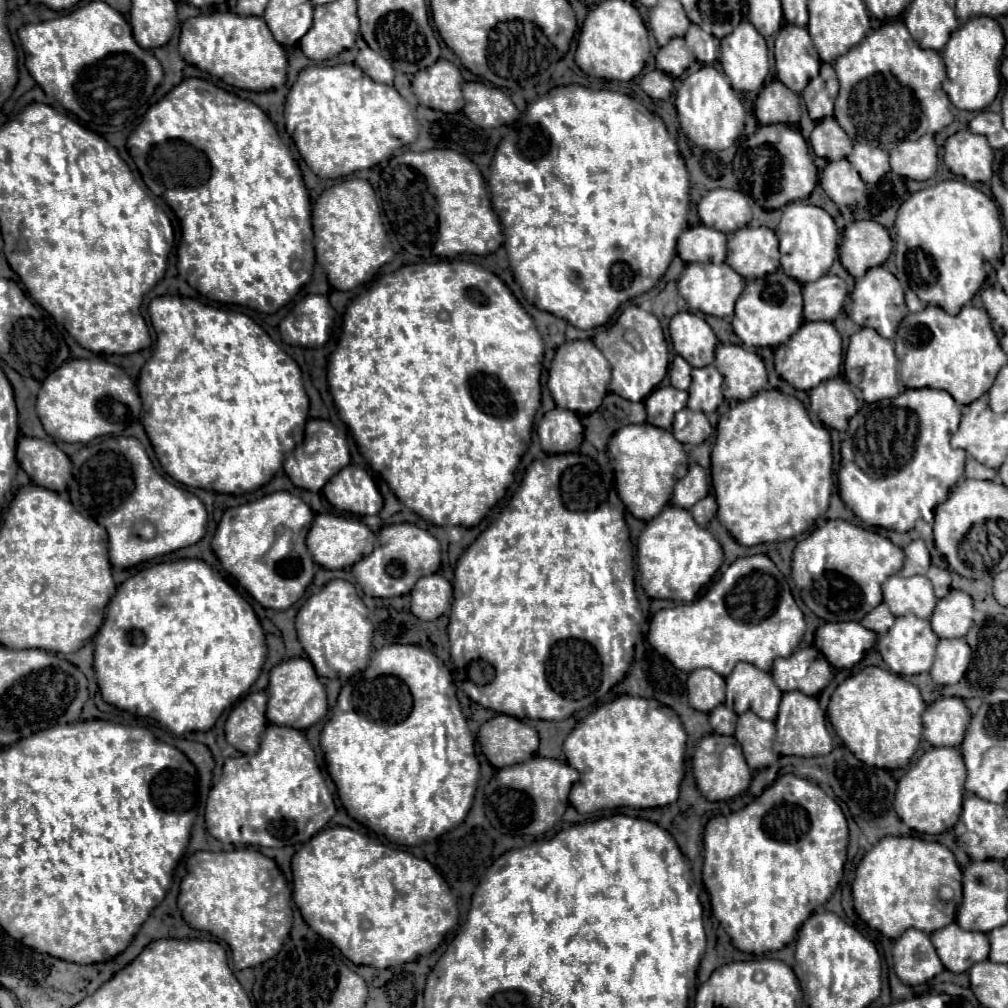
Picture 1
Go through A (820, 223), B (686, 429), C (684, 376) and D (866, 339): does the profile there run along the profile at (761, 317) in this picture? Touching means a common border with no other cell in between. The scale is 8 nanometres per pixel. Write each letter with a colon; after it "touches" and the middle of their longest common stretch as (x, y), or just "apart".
A: touches (791, 277)
B: apart
C: apart
D: apart

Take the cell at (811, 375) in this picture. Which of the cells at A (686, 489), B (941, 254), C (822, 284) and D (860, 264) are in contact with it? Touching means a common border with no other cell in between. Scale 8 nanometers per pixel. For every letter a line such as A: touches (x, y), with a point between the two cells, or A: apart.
A: apart
B: apart
C: touches (819, 320)
D: apart

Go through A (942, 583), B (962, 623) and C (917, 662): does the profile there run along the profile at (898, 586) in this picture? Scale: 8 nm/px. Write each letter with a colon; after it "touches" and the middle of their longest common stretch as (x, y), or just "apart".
A: touches (932, 587)
B: touches (934, 607)
C: touches (909, 612)

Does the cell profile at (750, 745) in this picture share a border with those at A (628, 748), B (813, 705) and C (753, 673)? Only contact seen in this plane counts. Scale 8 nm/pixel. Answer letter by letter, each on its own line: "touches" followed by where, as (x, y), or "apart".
A: apart
B: touches (775, 727)
C: touches (756, 715)

